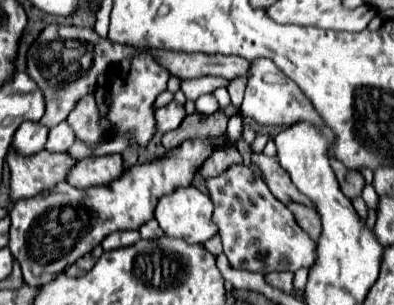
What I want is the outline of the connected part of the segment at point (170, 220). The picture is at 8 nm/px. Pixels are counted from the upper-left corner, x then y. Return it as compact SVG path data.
M194 186L188 188L178 188L174 190L174 194L162 196L158 206L156 206L156 220L160 224L160 228L164 230L166 236L172 238L182 238L190 244L204 244L206 240L210 240L214 234L218 234L218 226L212 220L212 212L214 212L214 204L210 198L206 198L204 192L200 192Z

